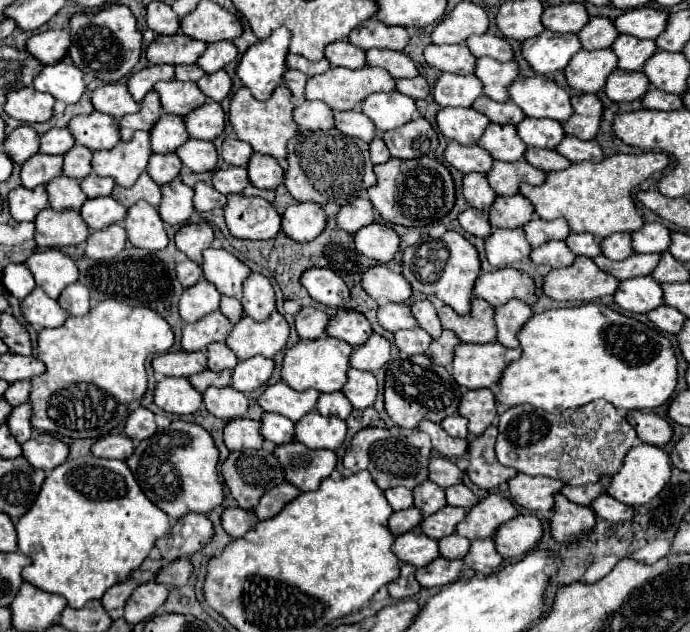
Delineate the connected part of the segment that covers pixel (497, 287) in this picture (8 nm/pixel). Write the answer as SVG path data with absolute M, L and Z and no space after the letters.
M512 267L496 269L492 273L482 273L478 277L478 283L474 285L474 291L476 297L486 299L494 307L508 303L510 299L520 299L528 305L534 305L538 301L534 279L528 273Z

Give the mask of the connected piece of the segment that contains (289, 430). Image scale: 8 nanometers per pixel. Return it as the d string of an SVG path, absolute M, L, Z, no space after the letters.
M264 413L260 431L262 431L264 439L272 441L274 445L282 445L282 443L292 443L294 441L294 421L286 419L282 415Z

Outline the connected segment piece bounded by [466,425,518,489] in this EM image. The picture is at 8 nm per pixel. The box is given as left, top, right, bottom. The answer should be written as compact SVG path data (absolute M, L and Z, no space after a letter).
M492 425L480 437L474 437L470 441L470 467L466 469L466 473L472 479L472 483L476 483L482 489L496 489L502 483L510 481L510 477L518 475L514 469L498 463L494 451L496 435L498 429Z

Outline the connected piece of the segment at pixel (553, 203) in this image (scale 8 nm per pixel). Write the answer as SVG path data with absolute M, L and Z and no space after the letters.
M664 153L612 155L606 157L602 163L572 163L564 171L548 173L546 183L542 185L522 183L520 193L530 199L542 219L552 221L564 217L570 223L572 233L592 233L604 239L618 231L638 231L644 225L642 215L636 211L632 189L646 181L652 173L666 169L668 163L670 159Z

